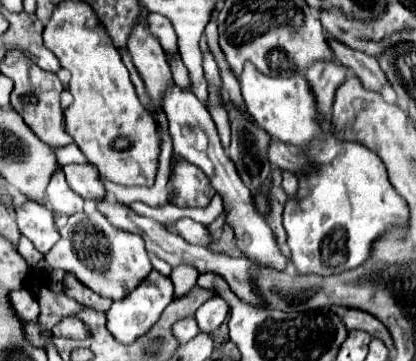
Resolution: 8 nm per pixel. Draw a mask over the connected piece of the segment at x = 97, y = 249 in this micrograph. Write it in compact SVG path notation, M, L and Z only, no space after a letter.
M101 212L73 214L67 226L61 228L61 240L45 256L45 260L53 268L75 274L81 284L87 284L87 288L91 288L99 296L111 298L113 302L135 290L137 284L141 284L153 270L143 240L137 234L113 228L111 224L107 224L107 218Z

